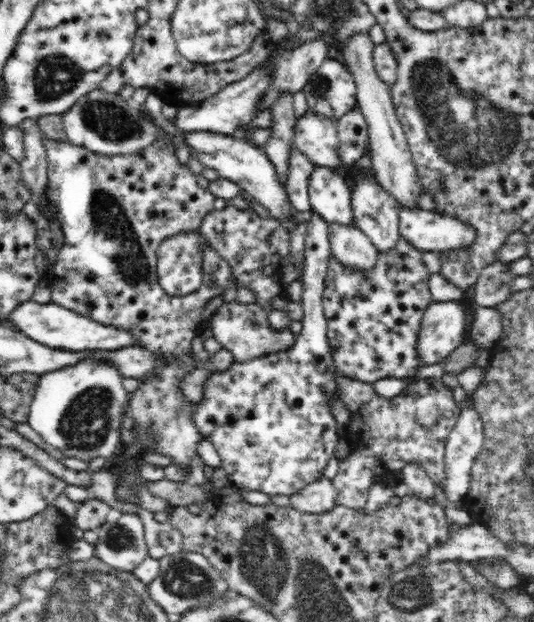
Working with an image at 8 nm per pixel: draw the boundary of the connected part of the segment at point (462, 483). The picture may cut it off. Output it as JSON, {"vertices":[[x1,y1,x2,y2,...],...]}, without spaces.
{"vertices":[[472,406,462,408,445,446,444,491,452,505,466,501,471,486,471,468,482,452,484,440,483,423,476,409]]}

